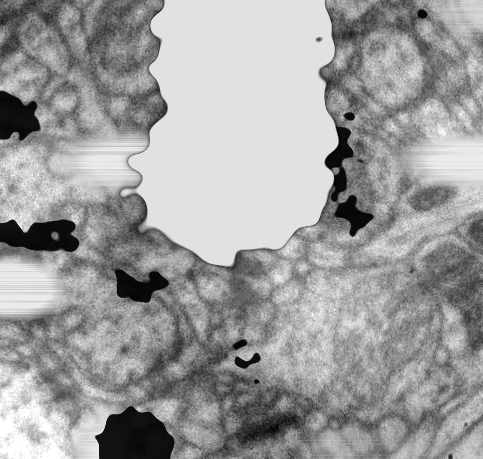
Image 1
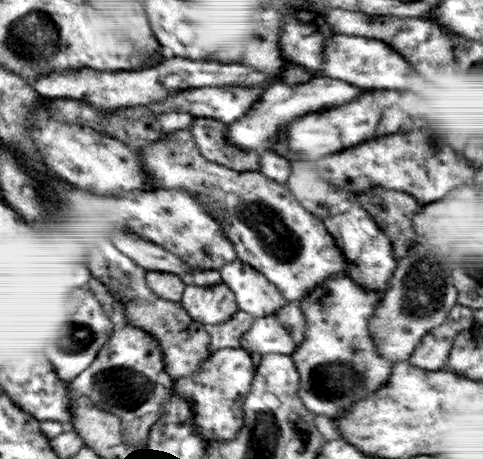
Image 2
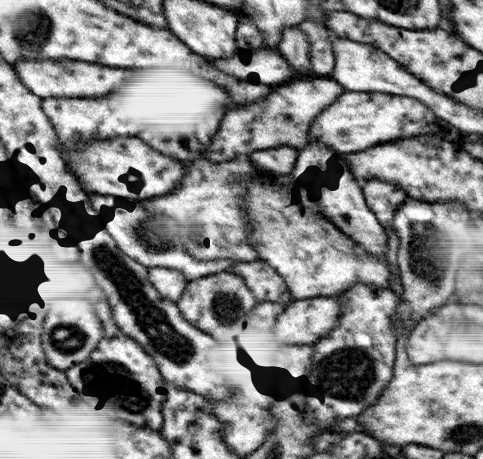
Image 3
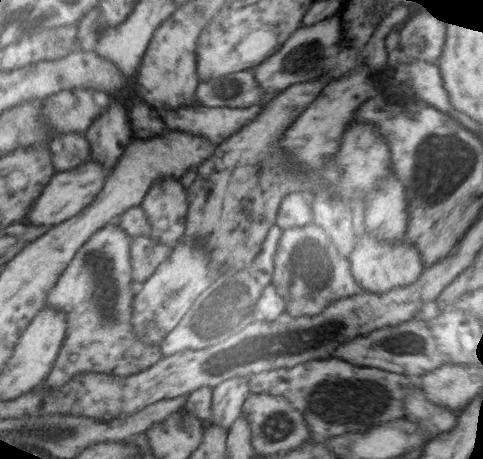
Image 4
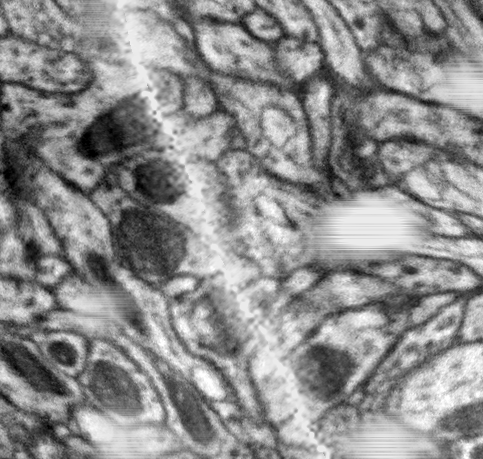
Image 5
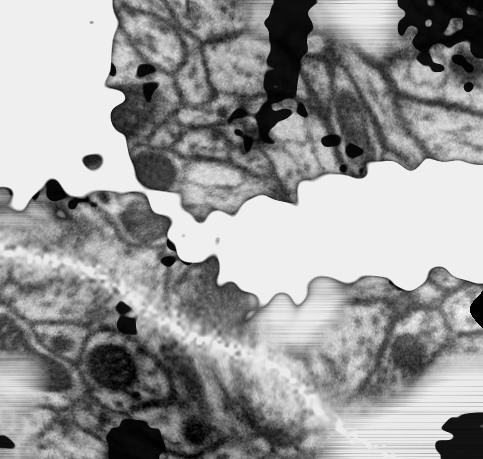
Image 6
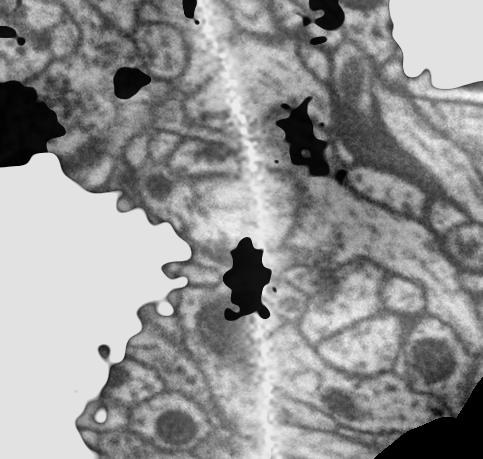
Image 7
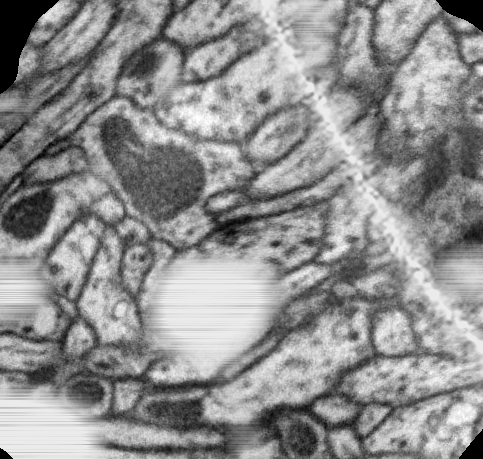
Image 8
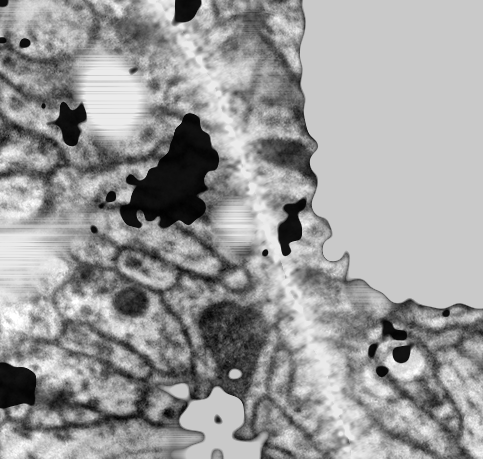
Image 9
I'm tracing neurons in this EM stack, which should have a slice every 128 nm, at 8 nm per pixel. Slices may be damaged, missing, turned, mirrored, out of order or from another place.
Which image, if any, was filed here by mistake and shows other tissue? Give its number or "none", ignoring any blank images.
1

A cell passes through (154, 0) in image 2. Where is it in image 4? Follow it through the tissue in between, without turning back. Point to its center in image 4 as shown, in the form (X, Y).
(62, 197)

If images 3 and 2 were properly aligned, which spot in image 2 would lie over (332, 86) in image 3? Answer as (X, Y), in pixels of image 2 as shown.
(334, 84)

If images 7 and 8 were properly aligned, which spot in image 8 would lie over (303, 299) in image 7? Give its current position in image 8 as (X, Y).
(129, 246)

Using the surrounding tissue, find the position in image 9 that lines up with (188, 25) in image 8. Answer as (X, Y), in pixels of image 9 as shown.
(103, 397)

